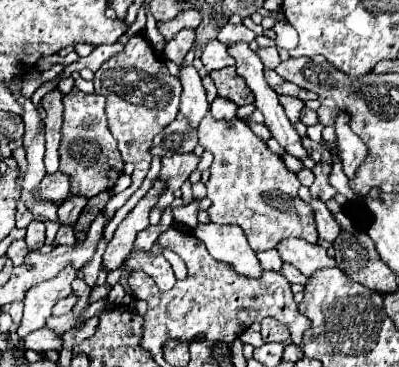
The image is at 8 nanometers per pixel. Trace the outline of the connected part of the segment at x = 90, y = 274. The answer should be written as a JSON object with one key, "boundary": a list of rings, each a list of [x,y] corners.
{"boundary":[[[101,237],[99,245],[97,245],[97,251],[95,251],[95,257],[85,265],[85,269],[81,269],[81,271],[83,271],[83,279],[85,279],[85,283],[87,283],[89,287],[93,287],[95,281],[97,281],[97,275],[99,275],[99,271],[101,271],[101,263],[103,263],[105,247],[107,247],[107,241]]]}

